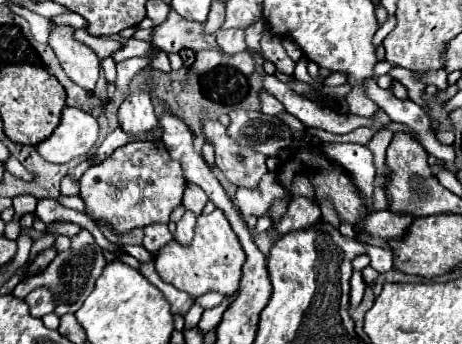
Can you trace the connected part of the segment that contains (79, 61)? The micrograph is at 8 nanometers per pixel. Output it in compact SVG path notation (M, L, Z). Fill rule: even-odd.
M51 22L49 46L57 54L69 78L85 90L93 90L99 78L99 56L83 42L75 40L75 28Z

